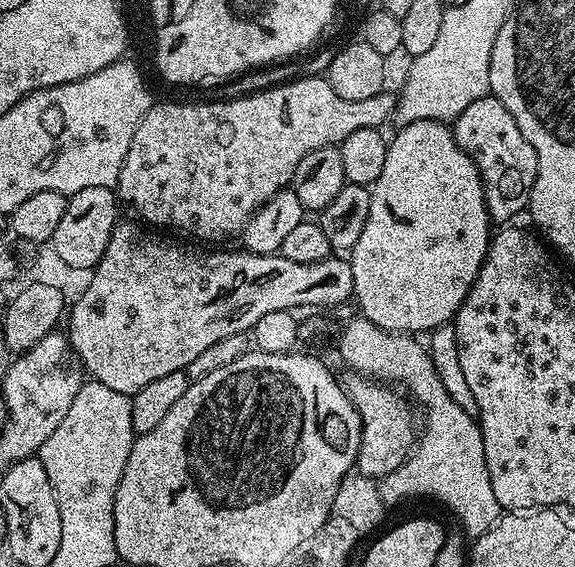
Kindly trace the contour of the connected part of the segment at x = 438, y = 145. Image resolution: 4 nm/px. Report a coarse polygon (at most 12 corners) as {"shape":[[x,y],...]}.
{"shape":[[440,121],[391,137],[348,254],[360,316],[457,316],[491,218]]}

